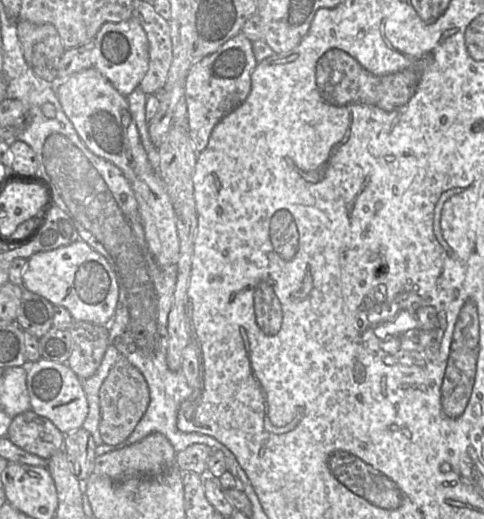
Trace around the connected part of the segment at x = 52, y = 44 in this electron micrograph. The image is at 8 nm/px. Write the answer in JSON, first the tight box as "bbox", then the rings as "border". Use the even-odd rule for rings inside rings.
{"bbox":[16,20,66,82],"border":[[[18,20],[16,26],[27,65],[38,78],[56,82],[58,65],[66,48],[55,26],[26,20]]]}

